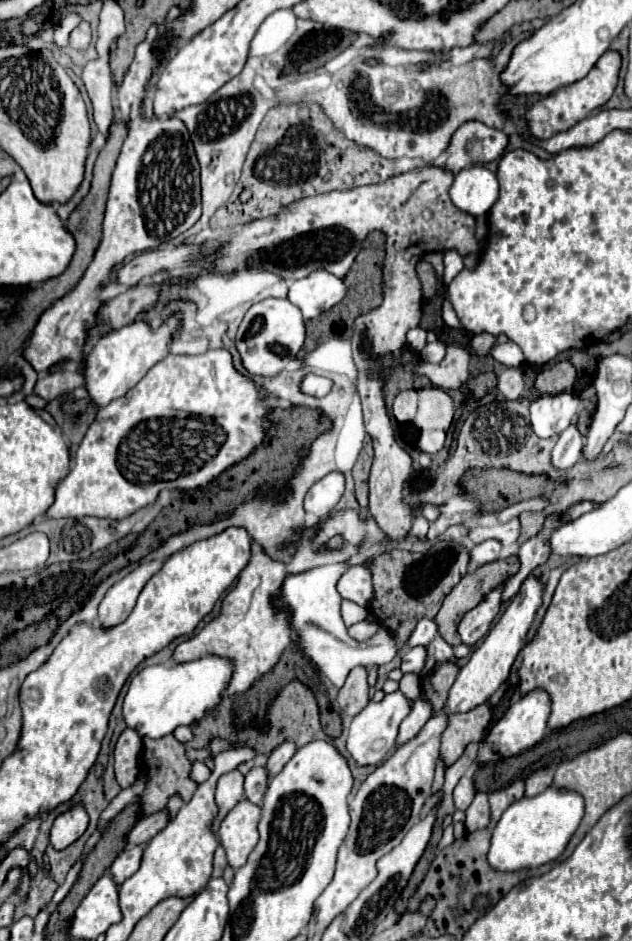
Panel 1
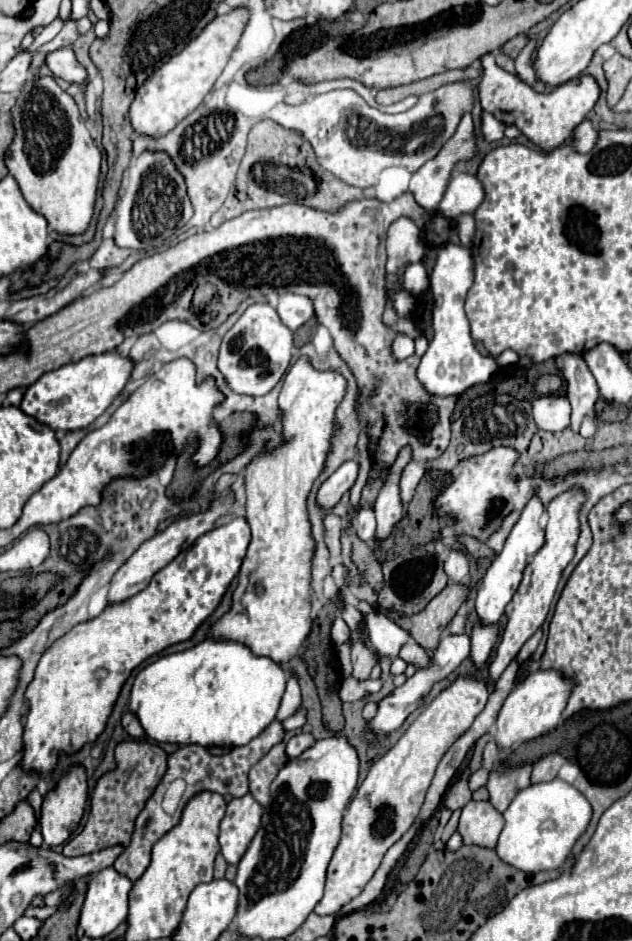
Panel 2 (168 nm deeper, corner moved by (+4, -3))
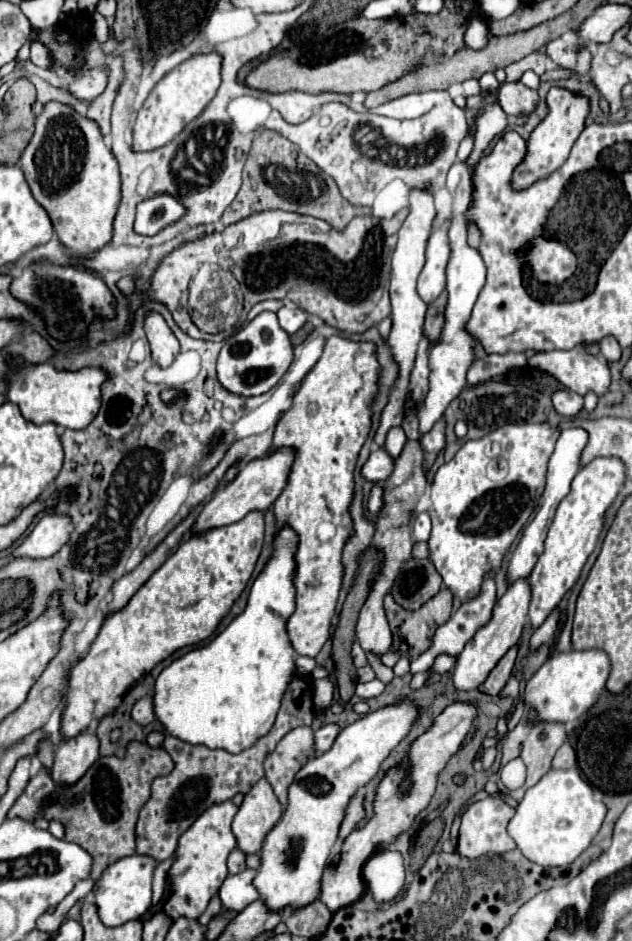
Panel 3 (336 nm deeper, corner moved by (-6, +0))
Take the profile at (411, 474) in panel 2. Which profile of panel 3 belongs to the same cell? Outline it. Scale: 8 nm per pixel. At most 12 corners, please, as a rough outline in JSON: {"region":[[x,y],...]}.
{"region":[[444,419],[420,439],[424,471],[434,465],[444,449]]}

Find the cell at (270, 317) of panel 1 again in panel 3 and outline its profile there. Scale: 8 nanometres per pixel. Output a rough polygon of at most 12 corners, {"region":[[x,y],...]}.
{"region":[[276,313],[224,341],[218,381],[230,393],[270,391],[294,359]]}

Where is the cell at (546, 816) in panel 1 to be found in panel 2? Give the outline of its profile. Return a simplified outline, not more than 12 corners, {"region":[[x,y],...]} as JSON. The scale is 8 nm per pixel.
{"region":[[568,782],[530,784],[504,812],[498,856],[558,868],[592,818]]}

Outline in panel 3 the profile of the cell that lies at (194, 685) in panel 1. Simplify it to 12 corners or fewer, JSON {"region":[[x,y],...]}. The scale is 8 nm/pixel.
{"region":[[284,527],[246,611],[154,683],[192,745],[240,753],[270,733],[294,677]]}

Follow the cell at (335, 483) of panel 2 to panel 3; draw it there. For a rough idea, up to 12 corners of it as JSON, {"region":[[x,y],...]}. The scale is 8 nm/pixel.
{"region":[[374,449],[362,467],[362,477],[378,483],[390,477],[392,457]]}

